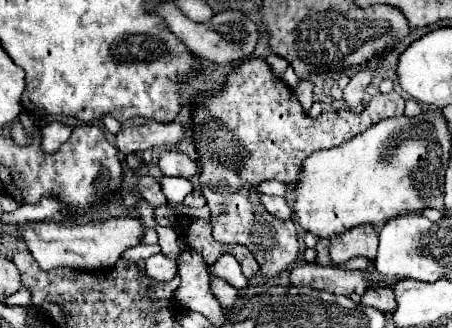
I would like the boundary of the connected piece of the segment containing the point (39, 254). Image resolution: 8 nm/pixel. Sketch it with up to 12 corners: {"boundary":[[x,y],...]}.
{"boundary":[[136,218],[26,224],[42,270],[108,272],[140,242]]}

